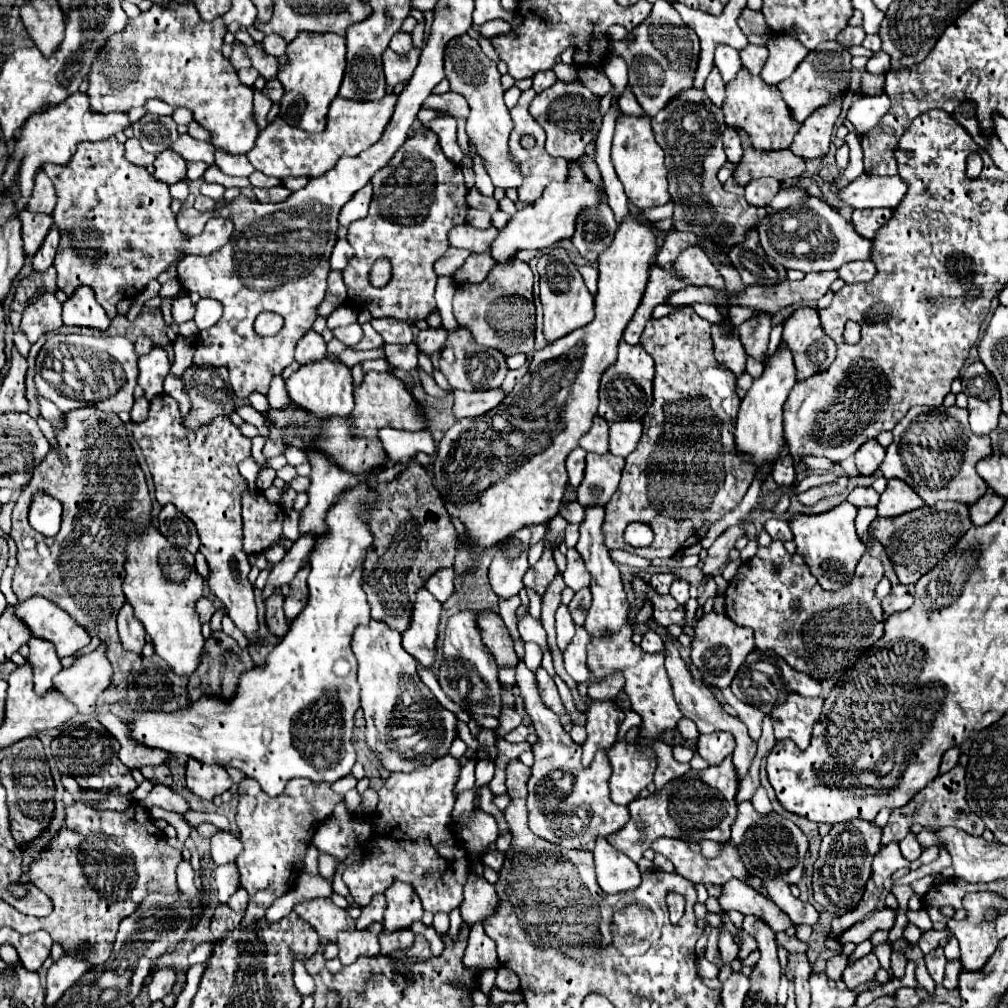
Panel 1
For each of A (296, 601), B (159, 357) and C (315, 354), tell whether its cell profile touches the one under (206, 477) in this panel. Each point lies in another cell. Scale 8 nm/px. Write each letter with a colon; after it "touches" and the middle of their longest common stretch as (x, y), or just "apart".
A: apart
B: touches (156, 395)
C: apart

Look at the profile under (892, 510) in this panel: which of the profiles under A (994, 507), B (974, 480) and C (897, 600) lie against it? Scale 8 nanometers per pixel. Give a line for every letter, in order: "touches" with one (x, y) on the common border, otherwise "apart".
A: apart
B: touches (909, 487)
C: apart

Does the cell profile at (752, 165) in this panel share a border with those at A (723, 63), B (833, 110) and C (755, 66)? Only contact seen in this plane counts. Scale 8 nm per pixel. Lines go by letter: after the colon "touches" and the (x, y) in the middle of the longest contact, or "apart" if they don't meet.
A: apart
B: touches (796, 155)
C: apart

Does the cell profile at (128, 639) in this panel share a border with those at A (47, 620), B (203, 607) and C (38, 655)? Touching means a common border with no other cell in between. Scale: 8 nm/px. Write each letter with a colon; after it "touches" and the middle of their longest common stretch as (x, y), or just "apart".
A: apart
B: apart
C: apart

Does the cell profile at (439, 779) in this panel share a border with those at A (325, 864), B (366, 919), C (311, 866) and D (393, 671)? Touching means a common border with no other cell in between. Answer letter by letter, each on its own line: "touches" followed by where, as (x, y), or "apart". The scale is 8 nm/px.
A: touches (330, 855)
B: touches (372, 899)
C: touches (316, 847)
D: touches (420, 766)

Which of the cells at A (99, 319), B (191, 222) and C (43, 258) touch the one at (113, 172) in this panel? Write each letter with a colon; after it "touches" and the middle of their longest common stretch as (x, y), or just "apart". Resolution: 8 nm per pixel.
A: touches (95, 298)
B: touches (190, 234)
C: touches (58, 243)

